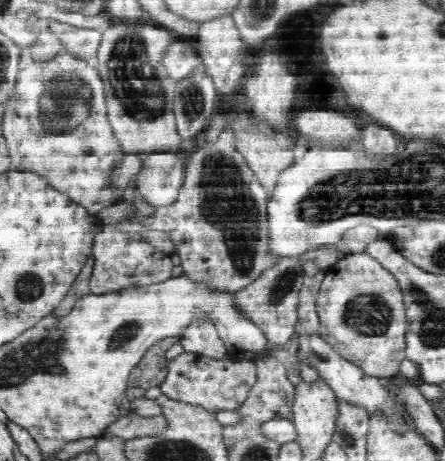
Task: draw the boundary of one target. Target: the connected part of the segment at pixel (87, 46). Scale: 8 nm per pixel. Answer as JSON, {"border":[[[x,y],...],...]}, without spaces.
{"border":[[[59,22],[51,23],[47,28],[59,33],[61,40],[65,43],[65,48],[81,51],[81,55],[85,55],[85,59],[89,59],[89,63],[97,67],[99,55],[97,51],[102,41],[102,34],[97,29],[81,29],[81,27],[73,27]]]}

